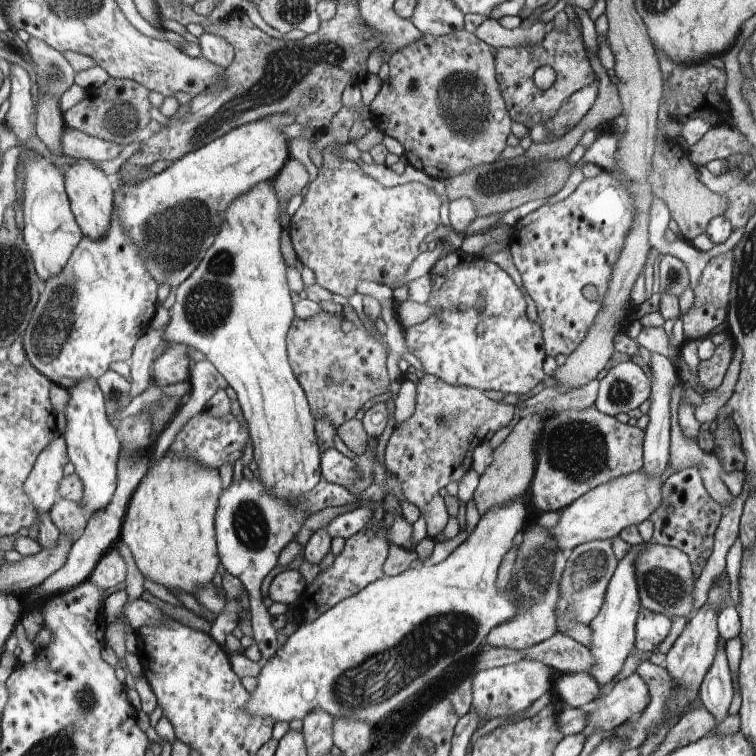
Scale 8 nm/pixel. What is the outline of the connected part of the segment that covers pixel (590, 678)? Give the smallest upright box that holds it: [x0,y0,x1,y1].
[555,672,601,708]

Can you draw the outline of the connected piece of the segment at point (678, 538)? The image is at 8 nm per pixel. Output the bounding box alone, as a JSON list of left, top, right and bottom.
[650,468,722,578]

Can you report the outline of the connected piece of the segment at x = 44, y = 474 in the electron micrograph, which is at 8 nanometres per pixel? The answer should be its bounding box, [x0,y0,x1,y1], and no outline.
[26,435,71,515]

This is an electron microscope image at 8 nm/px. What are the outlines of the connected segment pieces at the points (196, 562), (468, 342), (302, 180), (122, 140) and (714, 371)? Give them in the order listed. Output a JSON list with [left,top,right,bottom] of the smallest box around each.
[[121,450,224,596],[403,248,547,394],[275,157,311,219],[64,77,152,145],[696,336,734,392]]

